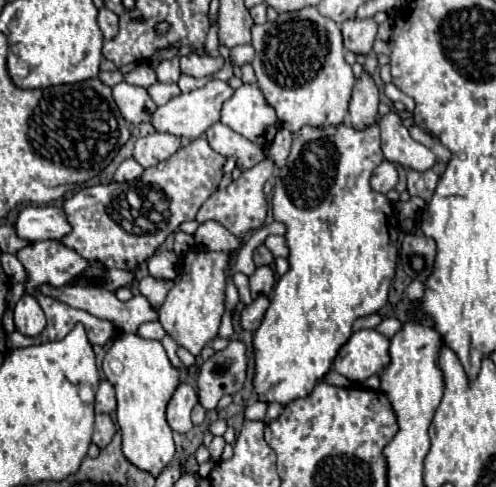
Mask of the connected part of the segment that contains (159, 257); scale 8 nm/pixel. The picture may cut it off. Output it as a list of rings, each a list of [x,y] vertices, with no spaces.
[[[156,252],[148,260],[148,270],[158,280],[176,280],[178,278],[178,256],[174,252]]]

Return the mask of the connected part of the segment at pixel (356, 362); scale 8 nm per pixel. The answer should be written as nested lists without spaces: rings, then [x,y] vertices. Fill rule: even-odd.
[[[358,330],[336,354],[332,368],[350,382],[364,382],[372,374],[380,374],[390,362],[388,338],[376,330]]]

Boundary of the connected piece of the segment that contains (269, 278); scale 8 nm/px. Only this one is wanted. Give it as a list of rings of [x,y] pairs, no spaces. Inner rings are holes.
[[[258,266],[256,272],[250,276],[250,290],[252,298],[256,296],[270,296],[274,288],[274,272],[270,266]]]

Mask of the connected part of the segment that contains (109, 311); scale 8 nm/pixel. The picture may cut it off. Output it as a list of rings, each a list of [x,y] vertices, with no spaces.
[[[42,284],[38,288],[40,294],[44,296],[52,296],[54,300],[60,300],[72,308],[82,308],[98,318],[104,318],[108,322],[112,322],[120,332],[136,332],[140,324],[144,322],[152,322],[152,320],[158,320],[158,308],[154,308],[144,296],[141,294],[134,296],[127,302],[122,302],[110,292],[110,290],[104,290],[100,286],[80,286],[80,284],[66,284],[64,288],[52,288],[50,284]]]

